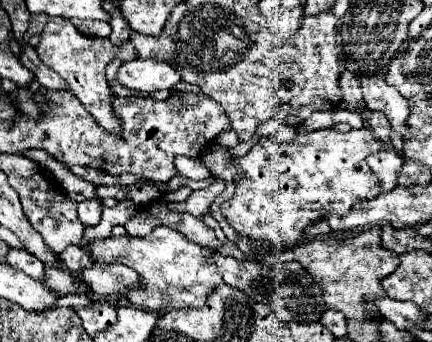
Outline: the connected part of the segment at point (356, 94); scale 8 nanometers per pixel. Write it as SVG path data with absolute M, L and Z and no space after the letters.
M343 71L339 79L339 87L343 91L343 103L351 109L365 109L365 101L361 101L361 81L355 73Z

